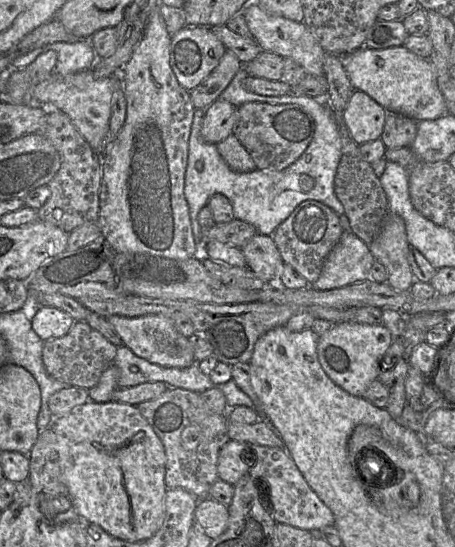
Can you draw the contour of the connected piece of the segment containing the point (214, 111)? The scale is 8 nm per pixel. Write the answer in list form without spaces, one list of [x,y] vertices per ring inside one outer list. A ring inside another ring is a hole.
[[[217,99],[204,110],[201,133],[206,142],[217,144],[233,134],[236,108],[227,101]]]

